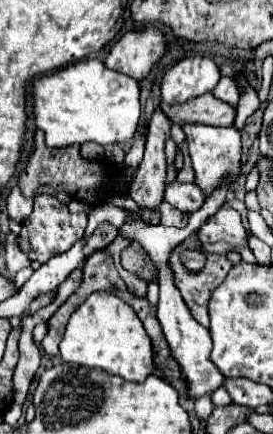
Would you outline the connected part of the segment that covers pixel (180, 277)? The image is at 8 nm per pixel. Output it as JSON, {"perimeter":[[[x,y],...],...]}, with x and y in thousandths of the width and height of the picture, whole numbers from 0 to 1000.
{"perimeter":[[[714,546],[678,551],[619,594],[619,613],[641,634],[641,657],[656,666],[678,703],[692,707],[707,735],[729,749],[766,756],[769,735],[762,726],[762,698],[773,675],[817,652],[817,643],[832,638],[839,620],[846,620],[846,601],[832,597],[832,588],[795,588],[795,583],[758,583],[758,606],[751,620],[736,629],[685,629],[678,615],[663,611],[659,585],[670,574],[722,574],[729,555]]]}

